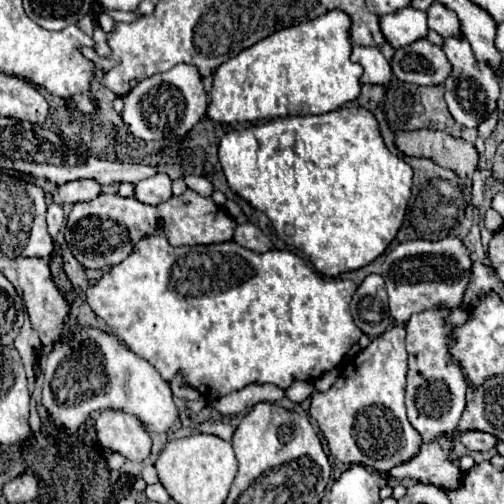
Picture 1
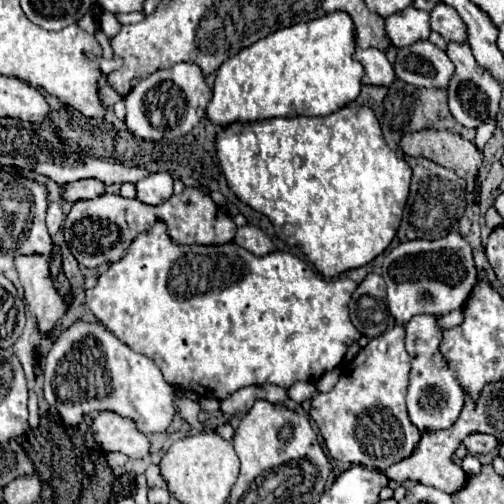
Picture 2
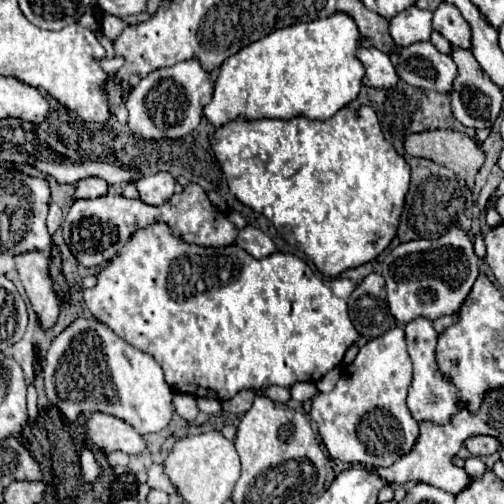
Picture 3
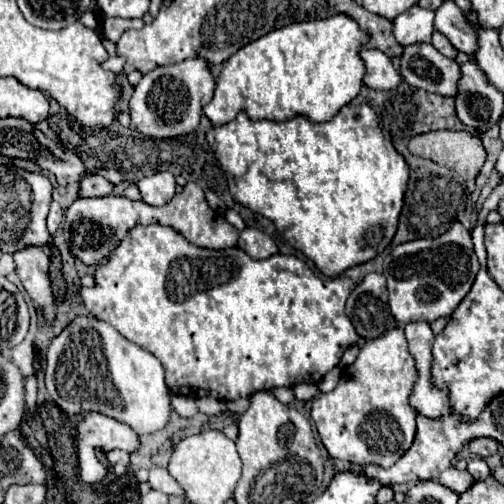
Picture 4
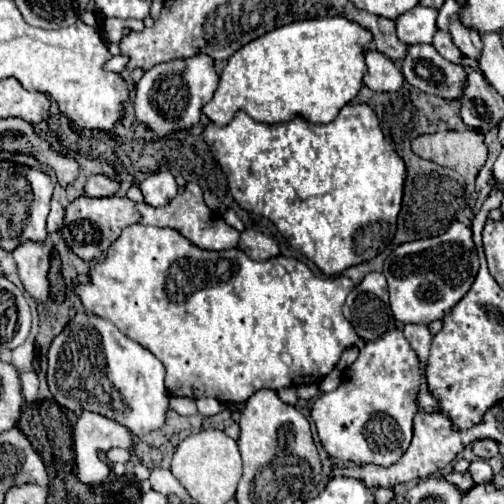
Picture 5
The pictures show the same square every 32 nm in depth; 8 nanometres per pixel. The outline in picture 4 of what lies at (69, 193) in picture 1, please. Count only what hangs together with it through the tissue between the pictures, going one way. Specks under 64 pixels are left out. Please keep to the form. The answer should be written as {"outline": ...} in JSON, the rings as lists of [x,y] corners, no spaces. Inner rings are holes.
{"outline":[[[86,176],[82,182],[80,182],[80,190],[78,190],[78,196],[82,198],[98,198],[98,196],[108,196],[112,190],[112,184],[102,178],[102,176]]]}

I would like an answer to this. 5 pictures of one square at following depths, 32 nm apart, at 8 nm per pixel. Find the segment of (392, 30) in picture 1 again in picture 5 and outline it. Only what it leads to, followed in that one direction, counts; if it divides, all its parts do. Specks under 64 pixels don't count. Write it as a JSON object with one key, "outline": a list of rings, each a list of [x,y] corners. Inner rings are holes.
{"outline":[[[416,6],[408,12],[404,12],[404,16],[396,18],[396,36],[400,42],[404,44],[422,44],[422,42],[432,42],[436,28],[436,14],[438,10],[434,8],[424,8],[424,6]]]}

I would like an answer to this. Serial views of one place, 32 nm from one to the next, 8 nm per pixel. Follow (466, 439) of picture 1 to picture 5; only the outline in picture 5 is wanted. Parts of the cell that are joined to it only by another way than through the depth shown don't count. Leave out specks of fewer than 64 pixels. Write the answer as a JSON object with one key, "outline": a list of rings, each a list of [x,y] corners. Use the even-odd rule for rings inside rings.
{"outline":[[[488,438],[476,440],[476,442],[472,444],[472,452],[474,452],[478,458],[492,458],[492,456],[498,454],[498,444],[496,444],[494,440],[488,440]]]}

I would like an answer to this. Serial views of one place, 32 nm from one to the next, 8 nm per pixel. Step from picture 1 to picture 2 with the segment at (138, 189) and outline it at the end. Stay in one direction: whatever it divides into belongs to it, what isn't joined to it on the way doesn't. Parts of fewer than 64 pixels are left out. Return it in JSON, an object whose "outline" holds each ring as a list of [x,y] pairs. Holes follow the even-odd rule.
{"outline":[[[156,172],[136,184],[136,196],[144,204],[162,204],[172,196],[172,176],[168,172]]]}

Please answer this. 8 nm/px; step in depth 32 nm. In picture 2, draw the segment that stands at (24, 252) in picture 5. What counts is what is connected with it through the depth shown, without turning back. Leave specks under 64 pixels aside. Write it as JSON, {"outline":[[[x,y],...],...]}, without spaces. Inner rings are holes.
{"outline":[[[16,256],[16,270],[36,328],[44,338],[50,338],[66,312],[66,304],[50,278],[48,256]]]}

